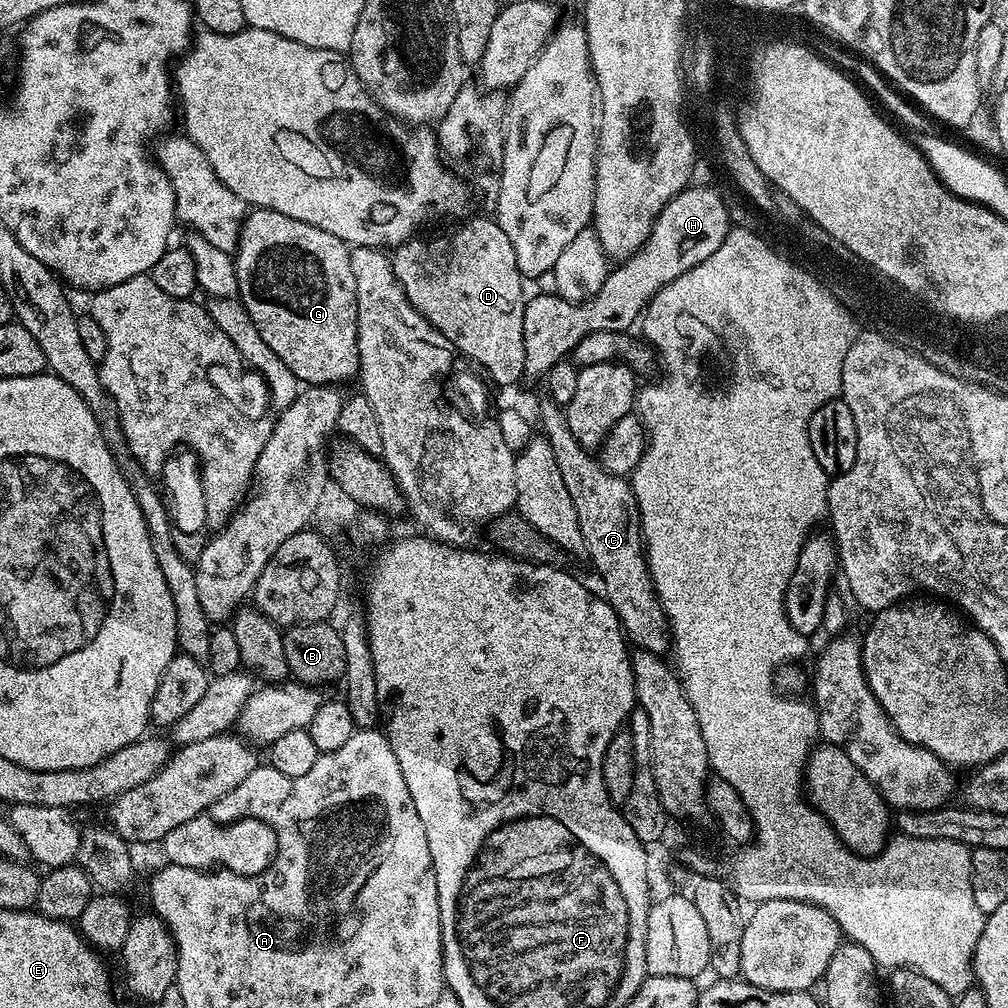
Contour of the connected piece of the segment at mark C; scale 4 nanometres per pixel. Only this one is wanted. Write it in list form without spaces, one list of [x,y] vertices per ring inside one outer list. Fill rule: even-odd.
[[[547,398],[541,400],[538,428],[548,437],[550,447],[554,449],[554,459],[558,461],[562,482],[570,494],[570,502],[574,502],[578,526],[582,526],[587,559],[592,559],[592,564],[604,583],[602,595],[616,612],[625,637],[636,648],[667,653],[670,648],[668,619],[664,617],[662,606],[652,589],[652,579],[644,557],[644,539],[640,537],[640,515],[636,509],[631,483],[623,476],[605,471],[594,459],[593,453],[583,448],[574,434],[570,434],[568,414],[561,405]]]

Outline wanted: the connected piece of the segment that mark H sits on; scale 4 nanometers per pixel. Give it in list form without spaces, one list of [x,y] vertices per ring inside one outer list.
[[[689,186],[679,192],[664,207],[662,214],[658,214],[658,218],[650,230],[650,238],[646,238],[644,245],[629,260],[619,261],[609,271],[606,282],[602,286],[602,290],[598,290],[598,294],[579,302],[567,300],[546,291],[541,291],[540,296],[529,295],[522,314],[522,338],[526,346],[525,377],[547,377],[548,371],[558,361],[571,357],[572,351],[578,346],[578,342],[582,342],[582,338],[586,338],[586,334],[628,332],[631,329],[631,324],[635,320],[637,323],[643,317],[645,308],[652,303],[658,290],[662,290],[670,282],[674,282],[674,278],[682,278],[682,274],[686,274],[686,270],[694,270],[694,266],[698,266],[698,262],[706,262],[706,258],[710,258],[710,254],[714,254],[714,250],[718,250],[718,246],[722,246],[730,227],[728,208],[724,205],[723,198],[714,189],[715,187],[712,186]]]

